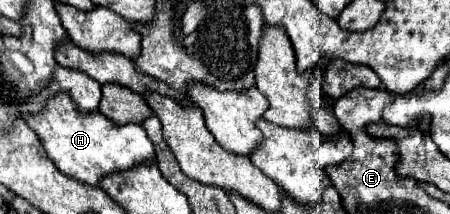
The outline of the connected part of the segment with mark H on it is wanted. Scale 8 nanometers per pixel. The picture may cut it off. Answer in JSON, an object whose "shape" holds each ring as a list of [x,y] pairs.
{"shape":[[[56,94],[48,98],[38,114],[24,114],[22,118],[32,130],[36,130],[58,170],[90,186],[98,186],[100,178],[110,172],[122,172],[154,158],[154,146],[140,124],[116,126],[98,110],[82,112],[68,94]]]}

